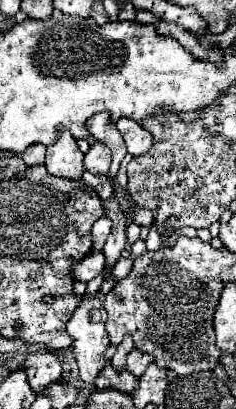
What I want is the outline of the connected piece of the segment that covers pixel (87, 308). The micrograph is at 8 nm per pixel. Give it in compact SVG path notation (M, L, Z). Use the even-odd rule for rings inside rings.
M81 295L81 301L67 323L67 333L73 337L73 353L79 367L79 377L85 383L95 383L107 359L103 351L109 347L105 329L107 313L97 295Z

